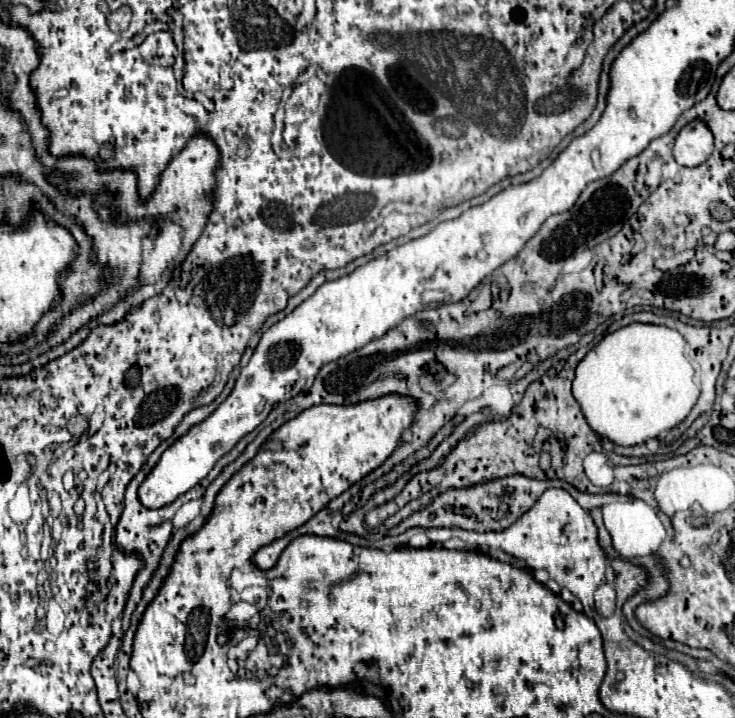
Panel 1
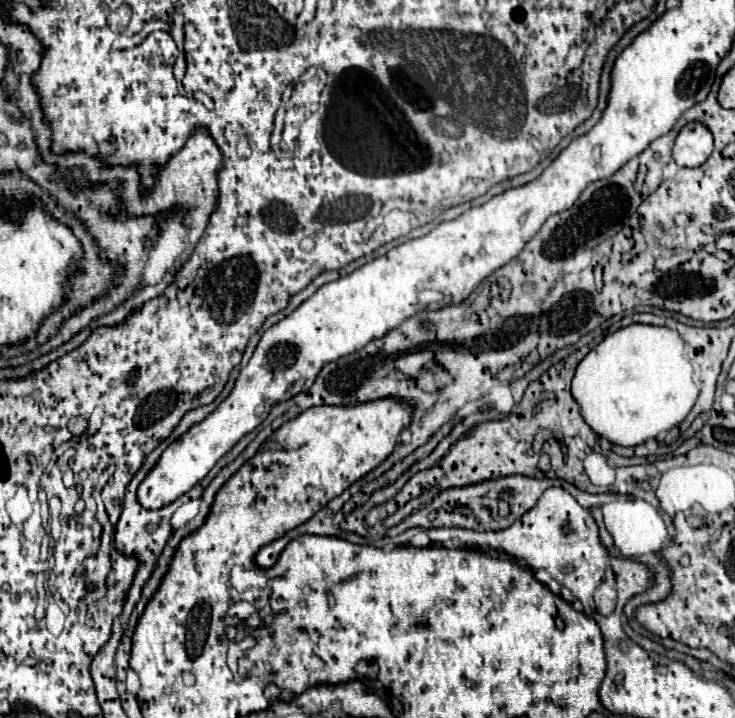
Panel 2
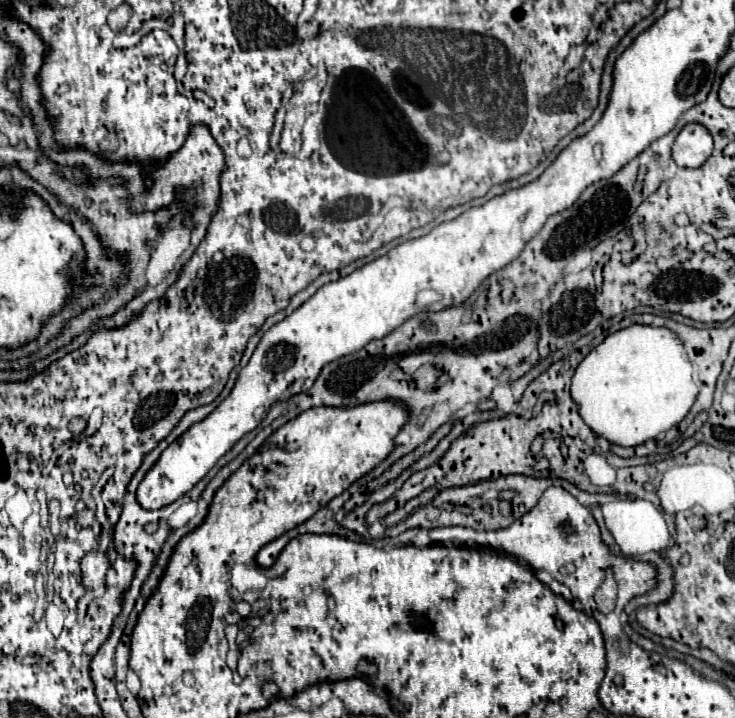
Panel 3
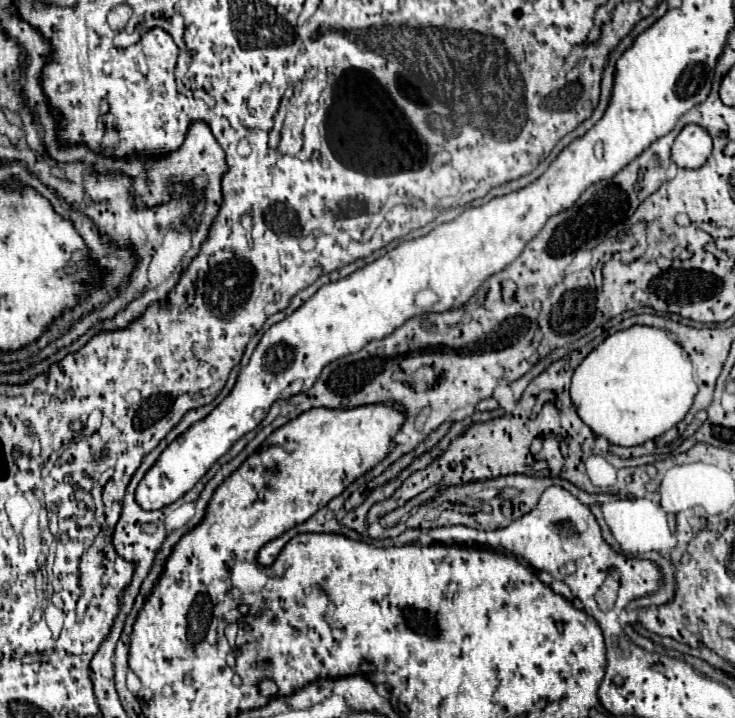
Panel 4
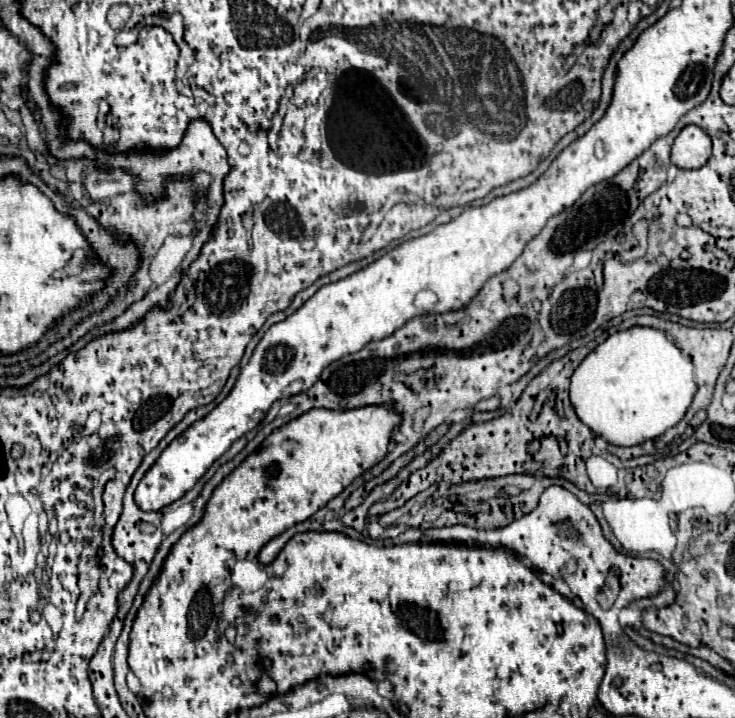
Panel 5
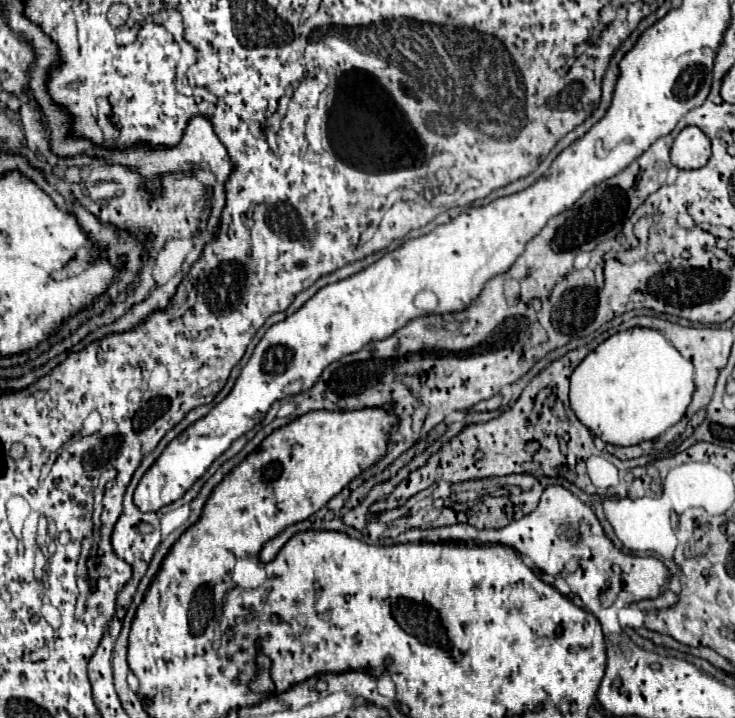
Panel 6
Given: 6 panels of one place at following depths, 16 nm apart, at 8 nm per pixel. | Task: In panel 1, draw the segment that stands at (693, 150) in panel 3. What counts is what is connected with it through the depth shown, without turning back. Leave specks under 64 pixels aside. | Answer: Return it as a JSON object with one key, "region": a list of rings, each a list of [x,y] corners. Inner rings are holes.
{"region":[[[694,120],[680,130],[674,146],[674,158],[680,166],[698,166],[712,154],[712,150],[712,130],[702,120]]]}

